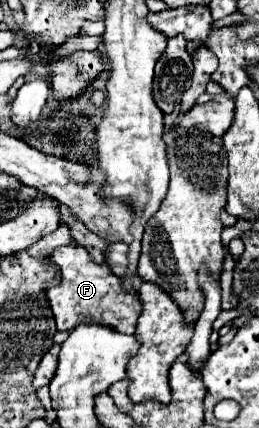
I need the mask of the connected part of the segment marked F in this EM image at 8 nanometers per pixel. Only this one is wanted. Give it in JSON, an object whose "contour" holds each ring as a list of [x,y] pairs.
{"contour":[[[64,246],[52,254],[52,262],[62,270],[62,282],[48,290],[48,300],[60,332],[70,332],[78,324],[102,324],[122,334],[134,334],[136,320],[142,310],[138,296],[122,288],[122,280],[112,274],[108,264],[92,262],[90,254],[82,246]]]}

